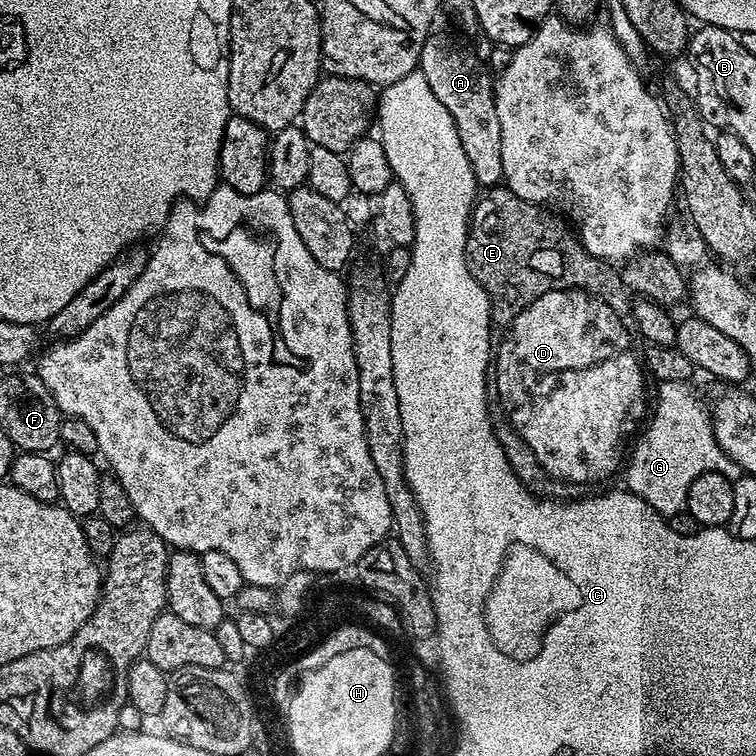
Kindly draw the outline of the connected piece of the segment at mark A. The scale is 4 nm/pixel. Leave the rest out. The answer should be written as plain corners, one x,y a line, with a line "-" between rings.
430,34
422,46
418,69
438,102
454,118
462,151
474,170
474,178
481,189
495,188
503,181
502,125
499,124
493,79
483,63
470,52
458,46
450,37

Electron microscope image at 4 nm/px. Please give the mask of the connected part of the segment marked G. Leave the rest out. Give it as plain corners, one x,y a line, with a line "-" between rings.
666,382
657,387
652,421
641,434
636,449
633,452
631,449
627,461
627,491
642,498
642,502
649,504
659,516
665,518
687,509
690,486
702,474
721,472
732,478
738,472
735,462
718,446
709,409
692,393
692,386
688,382

